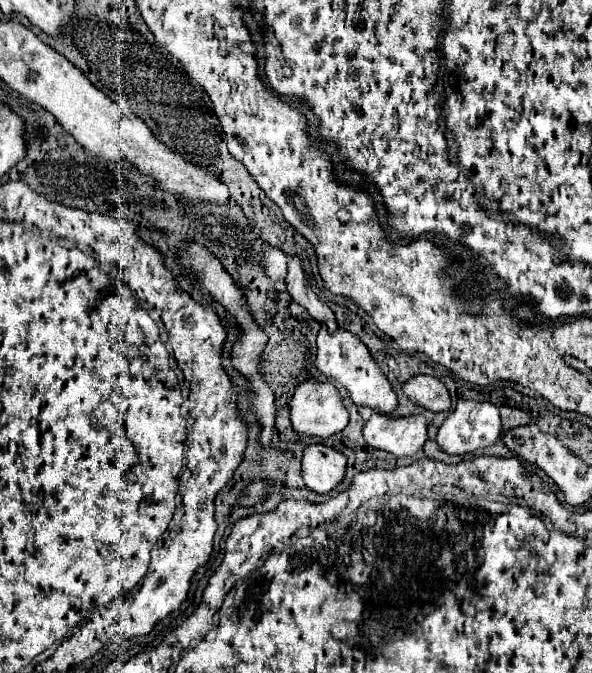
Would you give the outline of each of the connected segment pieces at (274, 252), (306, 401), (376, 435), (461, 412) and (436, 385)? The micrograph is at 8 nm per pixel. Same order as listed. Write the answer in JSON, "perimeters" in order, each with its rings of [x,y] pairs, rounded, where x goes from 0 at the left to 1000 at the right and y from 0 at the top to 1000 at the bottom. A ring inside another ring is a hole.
{"perimeters":[[[[443,358],[443,376],[446,376],[446,406],[449,412],[466,421],[473,415],[483,415],[486,406],[486,379],[473,376],[470,367],[456,364],[453,358]]],[[[520,563],[507,575],[500,575],[500,587],[490,593],[490,623],[500,643],[547,652],[578,640],[588,632],[588,614],[578,602],[568,572],[561,566],[530,566],[530,563]]],[[[632,614],[615,632],[615,652],[622,661],[655,670],[669,679],[699,676],[720,655],[723,626],[716,617],[659,620]]],[[[774,596],[770,608],[757,617],[757,623],[743,632],[736,658],[757,676],[784,676],[804,667],[828,664],[848,646],[848,626],[841,608],[824,596]]],[[[706,554],[693,560],[686,569],[679,569],[679,581],[699,602],[716,605],[730,614],[747,614],[760,608],[760,584],[753,572],[730,557]]]]}

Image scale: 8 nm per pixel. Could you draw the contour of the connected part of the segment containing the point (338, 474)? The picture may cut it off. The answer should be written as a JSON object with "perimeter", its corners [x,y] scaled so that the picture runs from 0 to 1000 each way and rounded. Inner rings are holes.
{"perimeter":[[[517,661],[510,676],[510,712],[530,733],[557,733],[581,709],[584,679],[554,661]]]}

